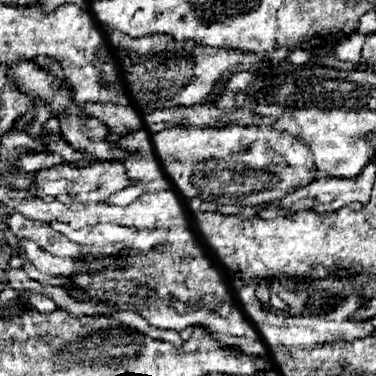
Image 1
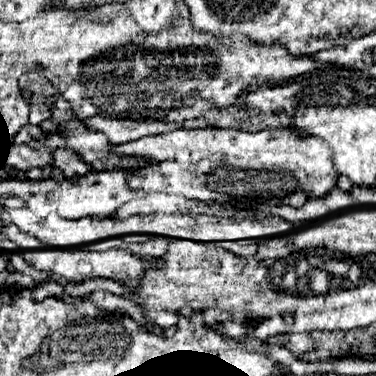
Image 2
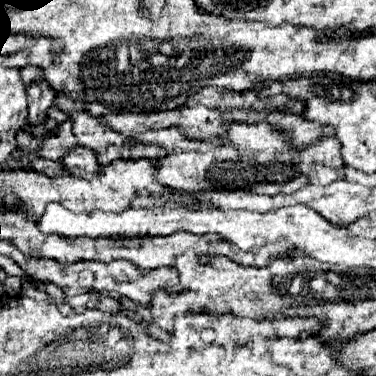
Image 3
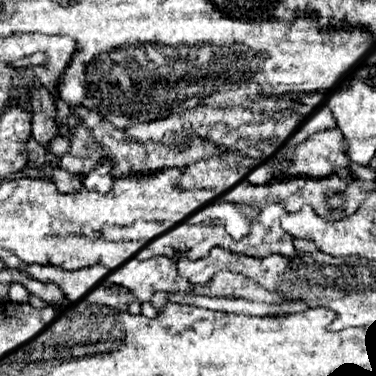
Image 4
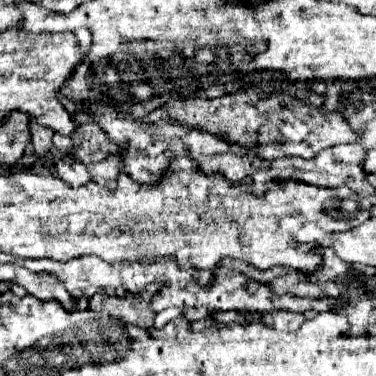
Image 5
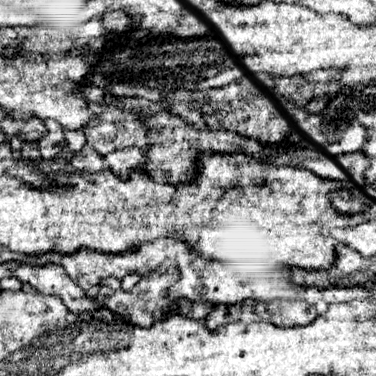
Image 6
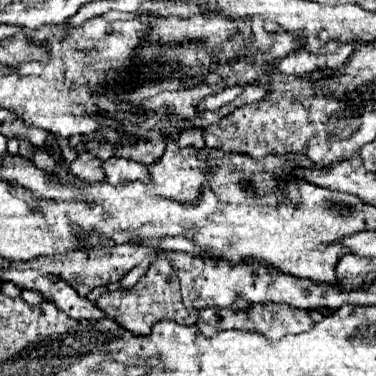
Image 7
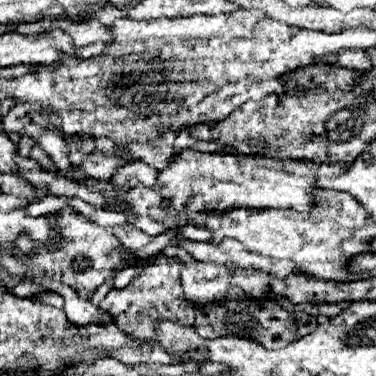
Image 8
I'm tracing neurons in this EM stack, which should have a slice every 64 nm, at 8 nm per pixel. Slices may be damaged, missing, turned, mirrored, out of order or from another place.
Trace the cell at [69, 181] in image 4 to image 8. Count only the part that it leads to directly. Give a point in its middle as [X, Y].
[97, 166]

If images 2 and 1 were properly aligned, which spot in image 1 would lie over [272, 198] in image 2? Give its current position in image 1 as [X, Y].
[258, 195]

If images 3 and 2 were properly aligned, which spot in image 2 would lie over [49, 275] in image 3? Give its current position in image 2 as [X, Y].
[48, 263]

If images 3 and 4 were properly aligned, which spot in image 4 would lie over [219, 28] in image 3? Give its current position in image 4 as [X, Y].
[225, 36]

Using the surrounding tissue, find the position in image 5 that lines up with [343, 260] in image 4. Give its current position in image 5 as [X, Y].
[348, 268]

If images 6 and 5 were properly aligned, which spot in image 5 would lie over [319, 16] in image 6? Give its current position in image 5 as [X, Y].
[329, 6]

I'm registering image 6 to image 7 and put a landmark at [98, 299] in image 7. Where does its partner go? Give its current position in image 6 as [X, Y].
[103, 294]

